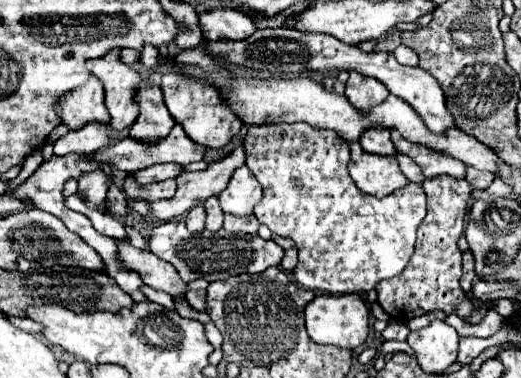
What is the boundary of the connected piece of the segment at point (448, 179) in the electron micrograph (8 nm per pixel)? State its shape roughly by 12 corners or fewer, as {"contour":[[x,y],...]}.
{"contour":[[423,181],[427,215],[411,261],[379,283],[399,323],[431,311],[469,319],[459,285],[473,185]]}

